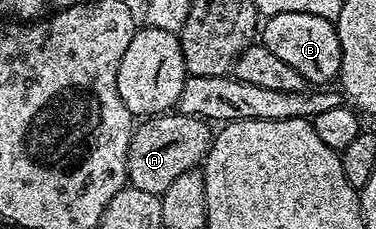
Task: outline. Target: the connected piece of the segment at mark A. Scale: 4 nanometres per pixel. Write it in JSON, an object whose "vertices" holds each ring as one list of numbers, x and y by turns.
{"vertices":[[166,113,138,122,127,153,128,186,162,195,179,173,194,170,204,160,211,142,209,127,206,120,180,113]]}

